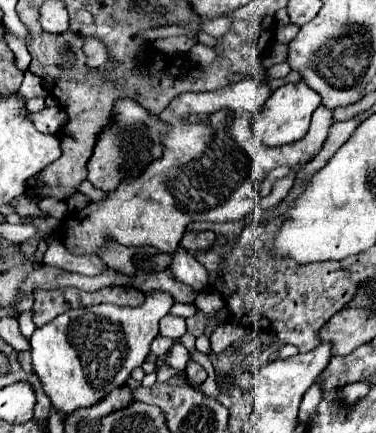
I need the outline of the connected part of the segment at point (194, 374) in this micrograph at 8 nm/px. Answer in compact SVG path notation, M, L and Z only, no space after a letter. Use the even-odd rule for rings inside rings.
M189 360L189 364L187 364L187 376L189 376L189 380L193 384L201 384L207 378L207 372L205 372L205 368L201 364L197 364L195 360Z

